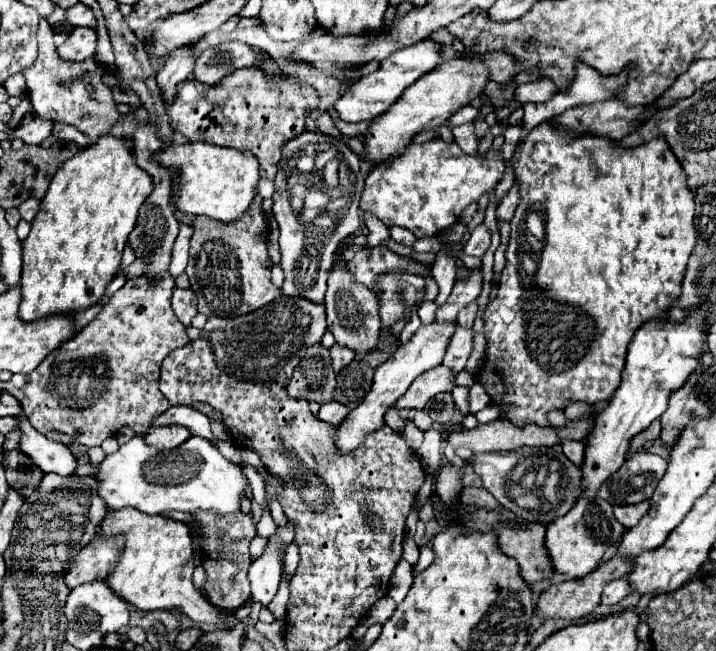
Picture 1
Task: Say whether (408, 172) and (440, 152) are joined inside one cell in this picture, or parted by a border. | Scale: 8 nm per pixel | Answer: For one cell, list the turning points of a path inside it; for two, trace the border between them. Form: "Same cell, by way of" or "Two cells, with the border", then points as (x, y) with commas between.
Same cell, by way of (421, 160)

